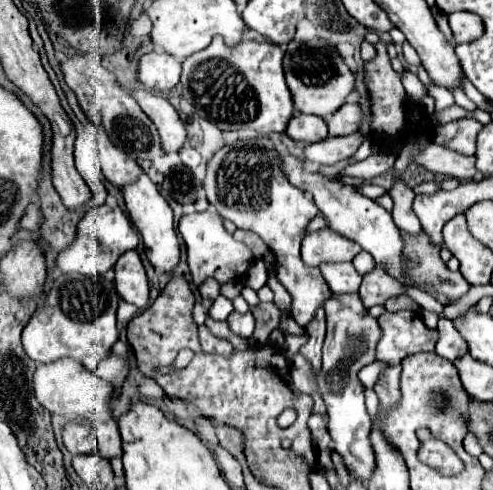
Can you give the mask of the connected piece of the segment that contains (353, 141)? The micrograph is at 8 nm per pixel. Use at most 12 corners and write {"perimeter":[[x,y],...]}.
{"perimeter":[[367,134],[329,136],[307,144],[305,158],[335,164],[351,158]]}

